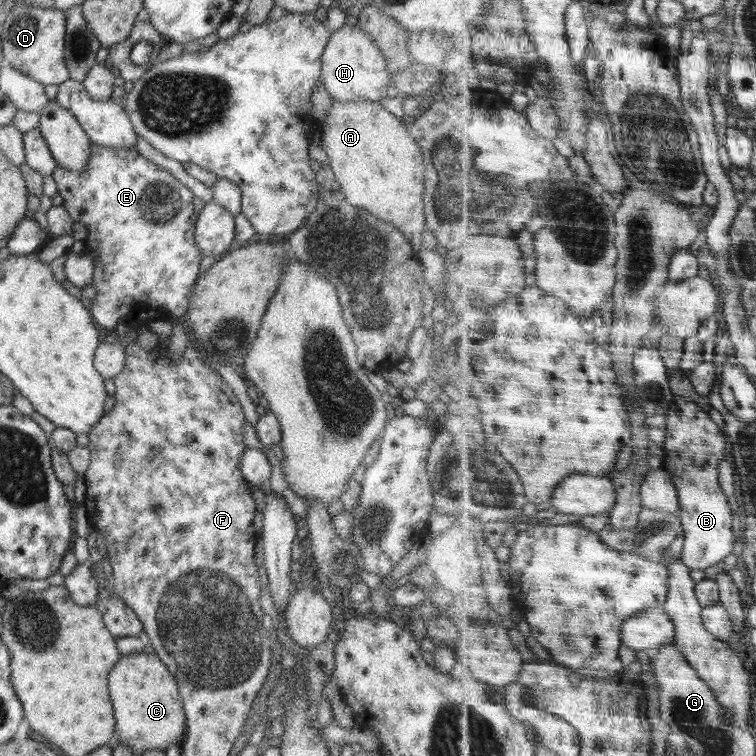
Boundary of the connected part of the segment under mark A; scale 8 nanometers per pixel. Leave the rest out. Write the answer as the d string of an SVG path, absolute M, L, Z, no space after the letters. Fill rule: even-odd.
M333 100L332 106L320 124L321 147L330 157L330 168L342 189L346 201L354 207L366 208L371 215L394 224L411 243L415 252L426 243L422 232L427 230L424 214L424 182L425 162L419 144L407 131L407 120L399 119L384 108L380 102L370 100L352 100L338 102Z

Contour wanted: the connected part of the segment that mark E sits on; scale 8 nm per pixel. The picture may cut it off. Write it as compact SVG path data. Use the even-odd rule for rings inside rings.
M91 142L90 150L89 168L86 168L84 172L74 172L66 170L62 166L57 166L54 172L52 172L52 177L54 177L54 181L58 185L58 194L63 198L63 208L72 217L73 221L82 222L88 230L84 243L90 248L90 256L95 263L91 284L97 291L96 296L92 299L92 305L89 310L94 322L114 332L120 320L134 327L148 325L150 321L154 320L182 318L184 312L190 308L190 296L192 296L192 290L194 290L194 282L196 282L201 272L200 260L203 255L198 250L196 242L194 242L195 224L192 223L191 219L191 216L194 214L192 204L194 200L193 192L184 186L169 170L146 159L137 150L130 150L130 148L106 148L106 146L100 146L96 142Z

